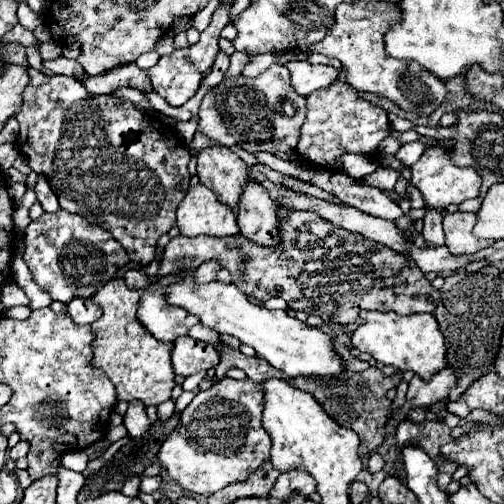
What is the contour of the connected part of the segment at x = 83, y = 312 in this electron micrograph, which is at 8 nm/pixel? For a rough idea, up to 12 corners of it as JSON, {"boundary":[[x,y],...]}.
{"boundary":[[75,298],[69,316],[75,324],[93,324],[101,310],[91,300]]}

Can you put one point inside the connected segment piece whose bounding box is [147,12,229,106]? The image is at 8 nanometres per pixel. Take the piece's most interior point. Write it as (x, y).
(176, 77)

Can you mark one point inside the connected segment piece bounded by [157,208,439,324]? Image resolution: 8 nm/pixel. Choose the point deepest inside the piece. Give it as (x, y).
(325, 271)

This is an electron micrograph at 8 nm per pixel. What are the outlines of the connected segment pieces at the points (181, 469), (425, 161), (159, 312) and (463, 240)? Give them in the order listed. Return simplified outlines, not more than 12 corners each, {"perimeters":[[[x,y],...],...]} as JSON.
{"perimeters":[[[263,390],[199,392],[157,454],[199,496],[269,460]],[[429,146],[411,166],[427,206],[477,198],[475,168],[453,166]],[[159,290],[143,292],[137,318],[161,342],[199,322],[171,308]],[[475,212],[445,214],[451,254],[475,254],[495,242],[471,234]]]}

